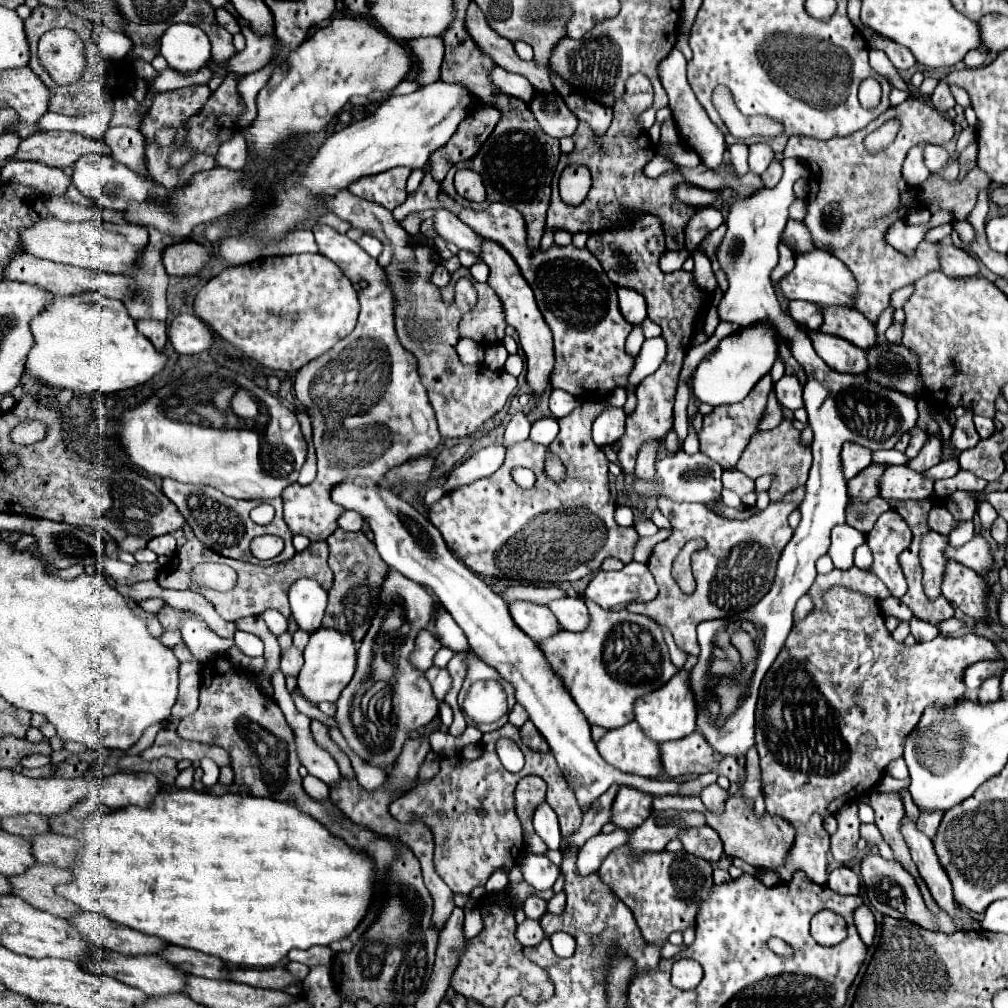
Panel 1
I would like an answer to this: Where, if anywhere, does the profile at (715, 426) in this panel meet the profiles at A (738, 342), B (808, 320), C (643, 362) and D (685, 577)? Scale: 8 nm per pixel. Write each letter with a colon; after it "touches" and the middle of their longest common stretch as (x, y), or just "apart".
A: touches (746, 396)
B: apart
C: apart
D: apart

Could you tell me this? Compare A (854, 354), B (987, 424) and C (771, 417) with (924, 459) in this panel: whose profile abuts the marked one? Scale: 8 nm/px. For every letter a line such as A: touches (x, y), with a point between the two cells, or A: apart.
A: apart
B: apart
C: apart

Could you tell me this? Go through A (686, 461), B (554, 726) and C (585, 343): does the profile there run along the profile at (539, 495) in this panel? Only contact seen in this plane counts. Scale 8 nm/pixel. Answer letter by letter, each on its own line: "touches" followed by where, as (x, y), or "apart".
A: apart
B: touches (449, 547)
C: touches (591, 401)

